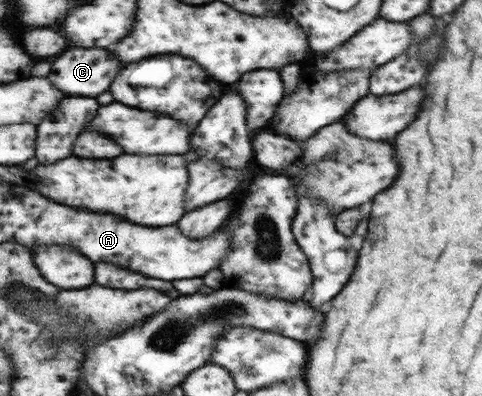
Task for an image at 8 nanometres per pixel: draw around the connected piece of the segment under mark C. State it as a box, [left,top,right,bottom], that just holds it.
[49,48,119,98]

